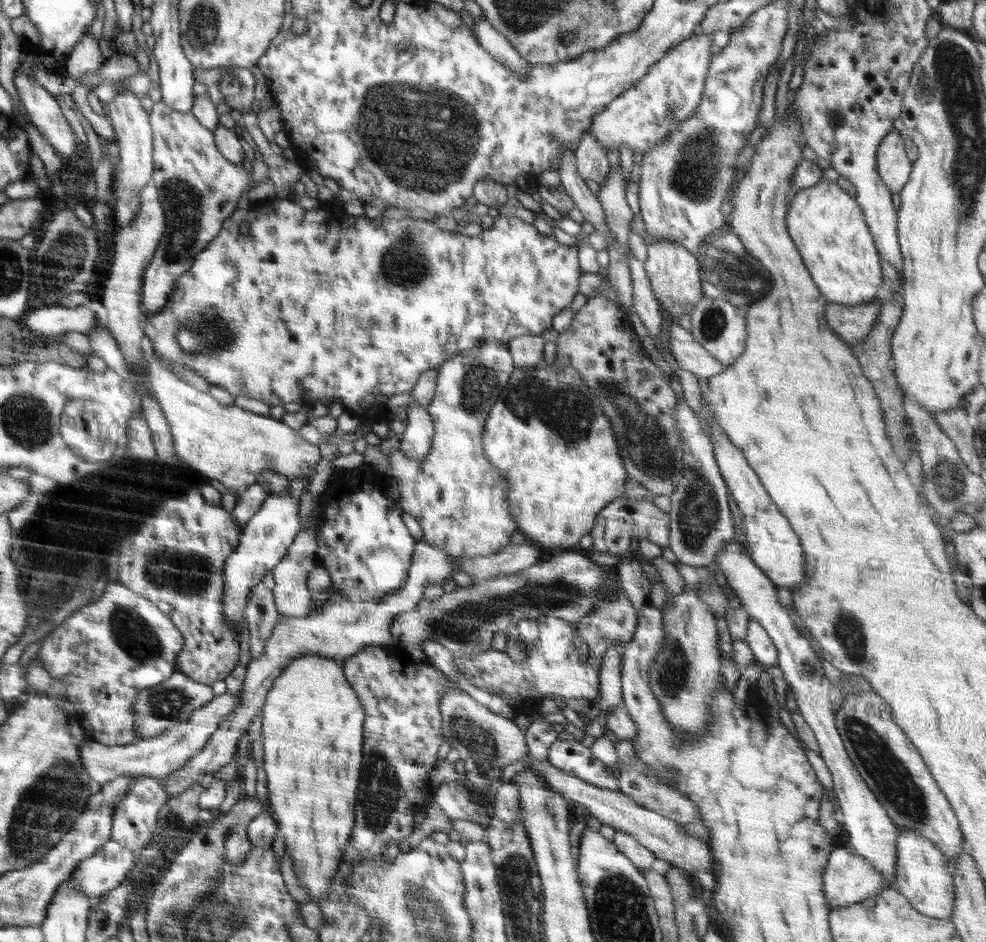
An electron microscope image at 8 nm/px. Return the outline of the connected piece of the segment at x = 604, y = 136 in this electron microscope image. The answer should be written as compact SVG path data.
M709 32L690 35L650 66L644 77L594 115L589 130L600 140L605 152L612 148L619 151L622 146L628 146L633 154L644 155L678 130L684 120L692 118L702 98L710 58L713 58L712 46Z

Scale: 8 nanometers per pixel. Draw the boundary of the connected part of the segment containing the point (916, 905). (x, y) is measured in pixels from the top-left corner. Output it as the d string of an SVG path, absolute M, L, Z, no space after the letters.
M898 828L897 876L895 886L917 912L938 920L950 920L954 915L956 894L951 876L950 864L943 858L941 851L935 848L924 836L912 830Z

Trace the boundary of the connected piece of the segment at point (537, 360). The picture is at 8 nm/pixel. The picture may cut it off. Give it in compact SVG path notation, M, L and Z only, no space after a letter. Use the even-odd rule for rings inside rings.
M524 335L509 340L508 346L515 369L528 370L544 362L542 335Z

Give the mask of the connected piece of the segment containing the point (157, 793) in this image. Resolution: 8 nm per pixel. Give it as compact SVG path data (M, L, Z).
M136 775L136 782L132 787L128 787L128 791L124 793L122 802L118 803L117 810L113 816L112 839L124 848L133 851L142 851L151 844L158 826L158 812L160 808L168 802L170 795L162 789L160 779L146 776Z

